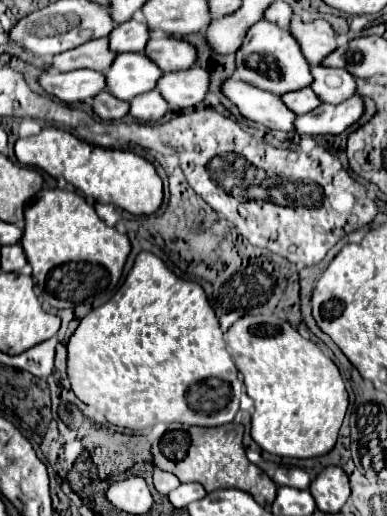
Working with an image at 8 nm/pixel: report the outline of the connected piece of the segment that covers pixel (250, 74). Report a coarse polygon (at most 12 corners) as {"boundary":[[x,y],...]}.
{"boundary":[[259,21],[237,77],[275,95],[313,81],[287,29]]}

